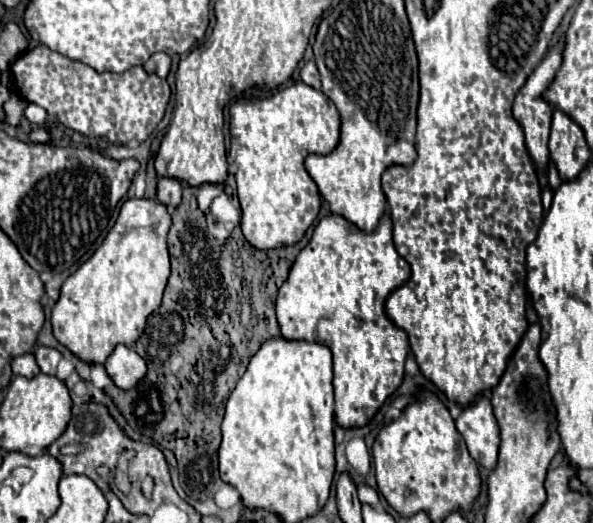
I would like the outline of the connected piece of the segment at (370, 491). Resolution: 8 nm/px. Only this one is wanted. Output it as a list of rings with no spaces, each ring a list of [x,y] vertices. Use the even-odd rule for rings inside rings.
[[[362,484],[358,488],[358,496],[360,496],[360,502],[364,502],[364,504],[372,504],[372,506],[378,504],[378,492],[374,488],[370,488],[368,484]]]

